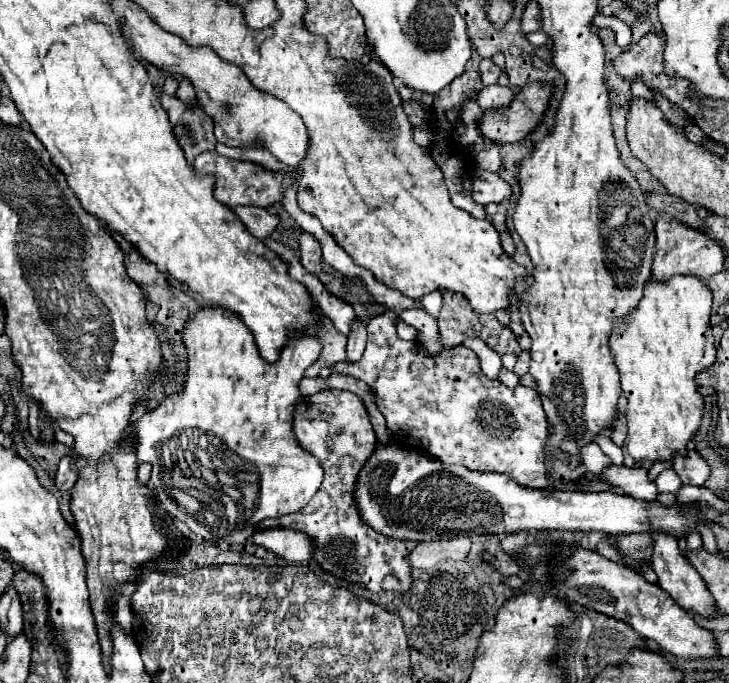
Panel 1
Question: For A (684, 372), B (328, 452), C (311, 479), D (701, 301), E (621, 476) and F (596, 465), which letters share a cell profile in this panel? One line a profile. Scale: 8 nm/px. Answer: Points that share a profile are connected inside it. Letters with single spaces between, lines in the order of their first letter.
A D
B
C
E
F

